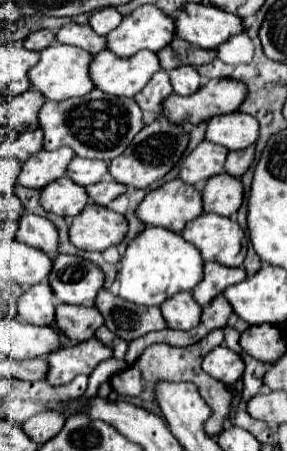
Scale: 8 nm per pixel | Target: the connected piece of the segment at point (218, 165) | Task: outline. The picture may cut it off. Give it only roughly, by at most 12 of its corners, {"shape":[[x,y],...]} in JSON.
{"shape":[[202,140],[180,164],[180,178],[202,191],[224,172],[224,146]]}

